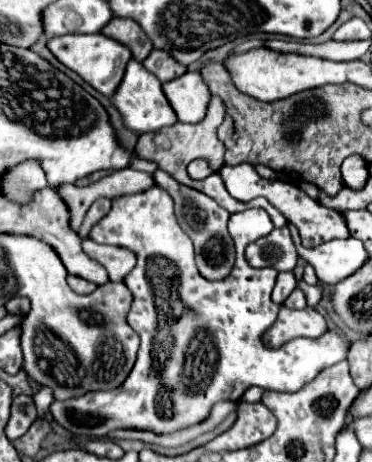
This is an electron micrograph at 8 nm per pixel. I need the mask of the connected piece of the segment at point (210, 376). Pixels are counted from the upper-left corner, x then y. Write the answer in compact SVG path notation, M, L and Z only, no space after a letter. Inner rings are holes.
M152 187L144 193L132 193L126 197L118 197L112 201L110 211L90 229L90 239L94 243L108 243L128 247L138 255L136 267L124 277L124 285L132 291L134 303L128 313L128 323L140 337L138 359L128 375L128 379L110 391L94 391L68 401L54 401L50 405L52 417L70 433L90 435L90 437L106 437L114 429L140 429L152 431L156 435L174 433L196 423L208 419L212 407L218 401L240 401L248 387L262 387L274 391L298 391L306 383L310 383L322 369L346 359L348 343L336 333L326 331L318 339L296 337L284 343L278 349L266 349L260 341L260 335L272 327L278 315L278 305L270 299L276 269L254 269L244 259L244 249L248 243L268 235L274 225L264 209L248 209L242 213L234 213L228 223L230 235L236 245L236 265L232 273L222 281L204 279L194 263L194 247L190 237L180 229L174 217L172 197L162 191L162 187ZM160 301L170 301L170 319L160 325Z

